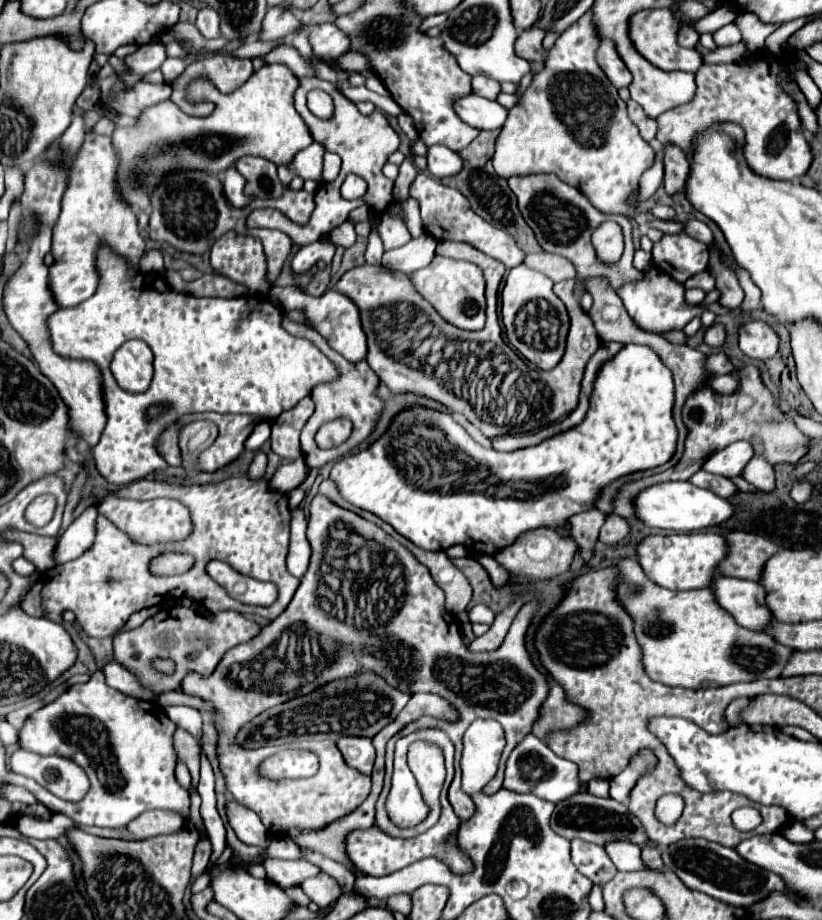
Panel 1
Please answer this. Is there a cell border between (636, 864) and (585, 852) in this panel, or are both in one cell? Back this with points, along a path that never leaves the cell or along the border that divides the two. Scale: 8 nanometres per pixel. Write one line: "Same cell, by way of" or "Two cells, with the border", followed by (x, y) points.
Two cells, with the border (605, 847), (607, 855), (610, 857), (610, 860), (612, 860), (614, 866), (619, 871)

